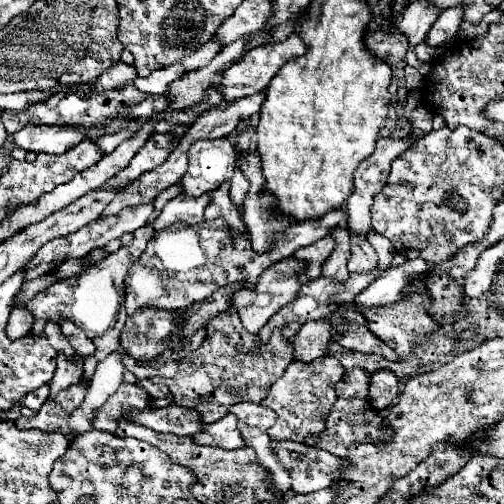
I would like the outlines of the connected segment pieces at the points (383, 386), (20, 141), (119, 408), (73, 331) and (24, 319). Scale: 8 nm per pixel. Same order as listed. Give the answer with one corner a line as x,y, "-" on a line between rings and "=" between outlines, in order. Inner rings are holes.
377,370
369,382
369,406
375,410
387,408
399,396
399,380
391,370
=
29,126
21,128
11,136
15,148
23,148
27,152
47,152
47,154
61,154
67,148
77,146
81,140
87,138
87,128
77,126
=
123,382
121,388
117,388
117,392
113,396
109,396
109,400
95,412
93,428
115,434
119,420
125,418
125,412
151,408
149,400
151,400
151,396
143,388
139,388
137,384
=
61,318
59,322
61,322
61,330
63,330
63,334
67,336
67,340
71,342
71,346
75,348
77,354
81,354
81,356
89,356
89,354
95,352
93,342
87,338
87,334
85,334
81,328
77,328
69,318
=
19,306
19,308
11,308
11,316
9,316
9,322
7,322
7,336
11,340
17,340
25,334
31,332
33,328
33,314
25,308
25,306

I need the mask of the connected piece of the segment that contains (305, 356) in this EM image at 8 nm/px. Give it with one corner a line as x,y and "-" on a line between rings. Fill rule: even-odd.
327,318
305,324
305,328
301,328
301,332
297,332
297,336
293,338
295,346
293,360
307,364
321,358
323,350
331,340
333,340
333,328

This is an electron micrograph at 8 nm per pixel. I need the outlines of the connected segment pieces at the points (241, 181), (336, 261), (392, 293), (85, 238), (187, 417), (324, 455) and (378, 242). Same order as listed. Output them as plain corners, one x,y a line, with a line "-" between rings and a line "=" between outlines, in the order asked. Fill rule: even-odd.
235,170
233,178
231,178
231,198
233,202
241,208
243,206
243,200
245,200
245,194
249,190
249,182
245,180
245,176
241,174
241,170
=
333,228
333,240
335,240
335,248
331,252
331,256
325,260
323,264
323,274
337,278
339,282
347,280
347,260
349,260
349,232
345,228
=
413,258
407,260
405,266
389,268
355,298
355,306
385,306
401,300
403,288
407,284
419,284
417,276
421,276
421,272
427,272
429,268
431,264
427,264
423,258
=
147,204
147,206
133,206
133,208
125,208
121,210
119,214
113,214
113,216
101,216
97,220
93,220
93,224
87,224
85,228
69,234
69,236
61,236
61,238
55,238
55,240
49,240
47,244
43,244
37,252
37,256
23,268
25,270
25,280
31,280
31,278
39,278
47,272
53,270
53,266
59,266
63,264
65,260
71,260
71,258
83,258
87,256
93,248
103,248
109,240
113,238
121,238
123,234
133,234
137,228
145,226
149,216
153,212
153,204
=
171,404
167,408
153,408
153,412
133,412
131,420
143,424
155,432
171,432
179,436
193,436
203,430
201,416
179,404
=
273,442
273,450
281,466
291,476
291,490
295,494
309,494
329,488
337,480
343,458
337,458
319,448
305,448
297,442
=
373,230
369,232
367,240
369,240
369,244
375,248
375,252
377,252
377,256
379,256
379,266
381,266
383,270
387,270
387,268
391,266
393,256
395,256
393,246
389,244
389,240
385,240
381,234
377,234
377,232
373,232

